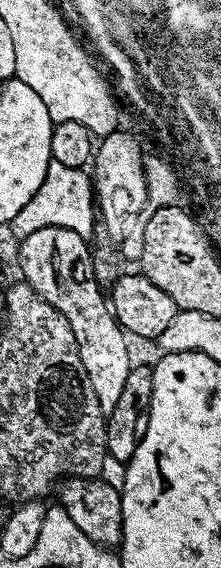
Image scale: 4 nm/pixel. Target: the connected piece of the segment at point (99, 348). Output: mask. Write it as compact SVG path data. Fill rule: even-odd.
M46 227L30 233L19 240L20 271L23 282L30 284L43 299L74 329L74 341L86 365L86 377L98 396L98 405L107 413L118 405L118 396L126 386L126 377L130 377L133 360L128 360L129 336L112 314L109 300L100 292L100 283L96 280L96 267L92 264L92 251L89 240L68 228Z

